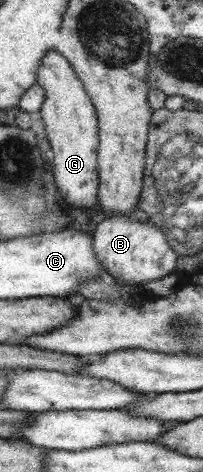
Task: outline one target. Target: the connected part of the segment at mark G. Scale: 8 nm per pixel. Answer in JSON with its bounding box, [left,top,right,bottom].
[36,50,98,210]

